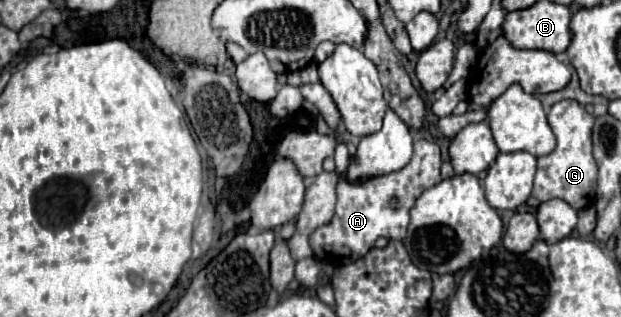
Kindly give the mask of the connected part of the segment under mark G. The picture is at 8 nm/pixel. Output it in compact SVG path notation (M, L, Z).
M564 99L552 105L548 111L548 123L558 139L556 149L538 159L538 173L534 179L534 191L532 195L540 201L548 201L554 197L560 197L568 201L574 209L584 209L594 201L594 189L596 189L596 161L592 157L592 127L594 127L594 115L588 113L578 101Z

